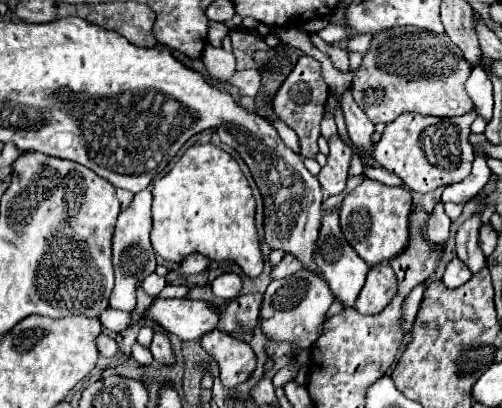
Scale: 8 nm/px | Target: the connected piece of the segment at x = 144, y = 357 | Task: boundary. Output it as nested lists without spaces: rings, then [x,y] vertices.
[[[138,342],[132,346],[132,354],[130,354],[130,356],[141,364],[150,364],[150,362],[152,362],[152,354],[150,354],[150,350],[146,348],[146,346],[138,344]]]

